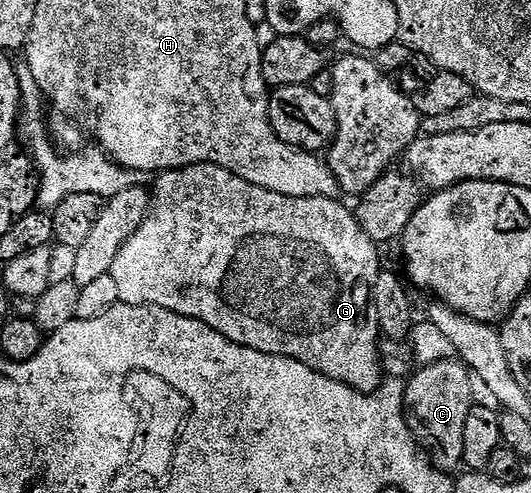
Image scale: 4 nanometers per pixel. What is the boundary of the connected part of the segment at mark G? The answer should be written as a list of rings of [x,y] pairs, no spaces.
[[[210,162],[203,164],[195,164],[194,166],[184,166],[178,170],[167,170],[156,175],[157,183],[151,189],[151,205],[149,215],[143,220],[143,224],[139,228],[139,232],[135,232],[127,240],[127,244],[123,244],[123,248],[119,252],[119,256],[115,256],[115,264],[111,271],[115,284],[119,287],[119,296],[121,302],[126,306],[158,306],[159,308],[167,308],[171,312],[175,312],[179,316],[187,316],[199,320],[203,324],[207,324],[211,328],[215,328],[215,332],[219,332],[223,336],[227,336],[227,340],[231,340],[235,344],[243,344],[247,348],[255,348],[259,352],[267,352],[268,354],[278,354],[279,356],[287,356],[299,360],[299,364],[307,364],[307,368],[311,368],[315,372],[319,372],[323,376],[327,376],[331,380],[339,380],[343,384],[347,384],[351,388],[355,388],[364,394],[376,392],[381,387],[383,381],[383,371],[381,368],[381,347],[379,343],[382,341],[381,325],[377,323],[377,313],[373,307],[373,281],[382,272],[383,263],[381,263],[381,254],[377,251],[374,235],[362,232],[359,229],[359,220],[353,214],[352,209],[347,205],[344,206],[341,200],[337,198],[292,198],[291,196],[279,196],[279,192],[267,192],[267,188],[259,188],[255,184],[251,184],[247,180],[243,180],[239,176],[235,176],[231,172],[227,172],[227,168],[219,168]]]

